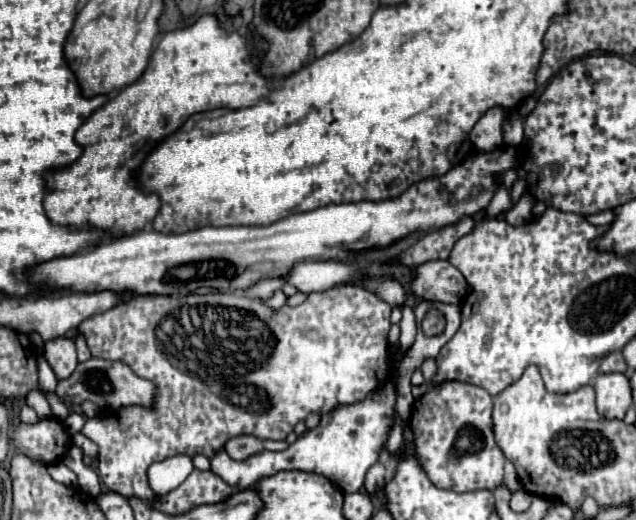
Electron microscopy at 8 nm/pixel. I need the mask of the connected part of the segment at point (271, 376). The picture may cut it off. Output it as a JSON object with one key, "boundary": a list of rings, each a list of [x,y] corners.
{"boundary":[[[346,283],[346,285],[336,285],[334,289],[326,289],[322,293],[310,293],[302,305],[298,307],[284,305],[278,311],[270,309],[258,299],[244,297],[242,293],[236,291],[236,293],[206,293],[206,295],[186,295],[186,297],[138,297],[134,301],[118,303],[118,309],[108,309],[106,313],[88,317],[86,321],[82,321],[82,325],[78,325],[78,331],[86,337],[86,343],[92,355],[100,359],[110,359],[110,361],[122,361],[138,377],[150,379],[158,387],[156,405],[152,409],[130,405],[118,411],[108,411],[106,415],[100,413],[94,419],[86,419],[86,425],[82,427],[80,433],[92,439],[94,443],[98,443],[100,447],[98,461],[100,461],[100,477],[104,485],[124,497],[140,497],[142,501],[150,503],[156,499],[156,493],[148,485],[146,469],[154,461],[160,461],[164,457],[178,455],[178,453],[188,455],[188,457],[198,455],[198,453],[212,457],[214,451],[220,451],[228,439],[238,437],[238,435],[252,435],[256,439],[286,439],[286,435],[294,431],[294,425],[298,421],[304,421],[310,413],[326,415],[338,409],[340,405],[352,405],[352,403],[362,401],[370,391],[378,389],[390,377],[390,351],[388,351],[390,311],[392,307],[386,305],[386,301],[382,301],[374,291],[362,285],[356,285],[356,283]]]}

